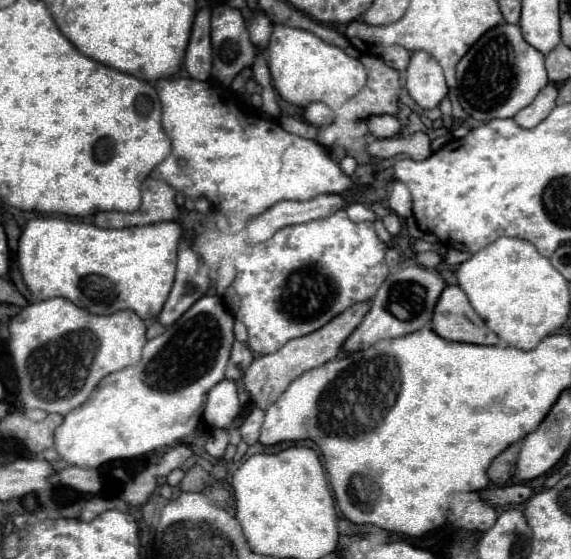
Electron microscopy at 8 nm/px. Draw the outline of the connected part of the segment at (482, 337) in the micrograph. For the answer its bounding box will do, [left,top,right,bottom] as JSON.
[432,286,498,344]

